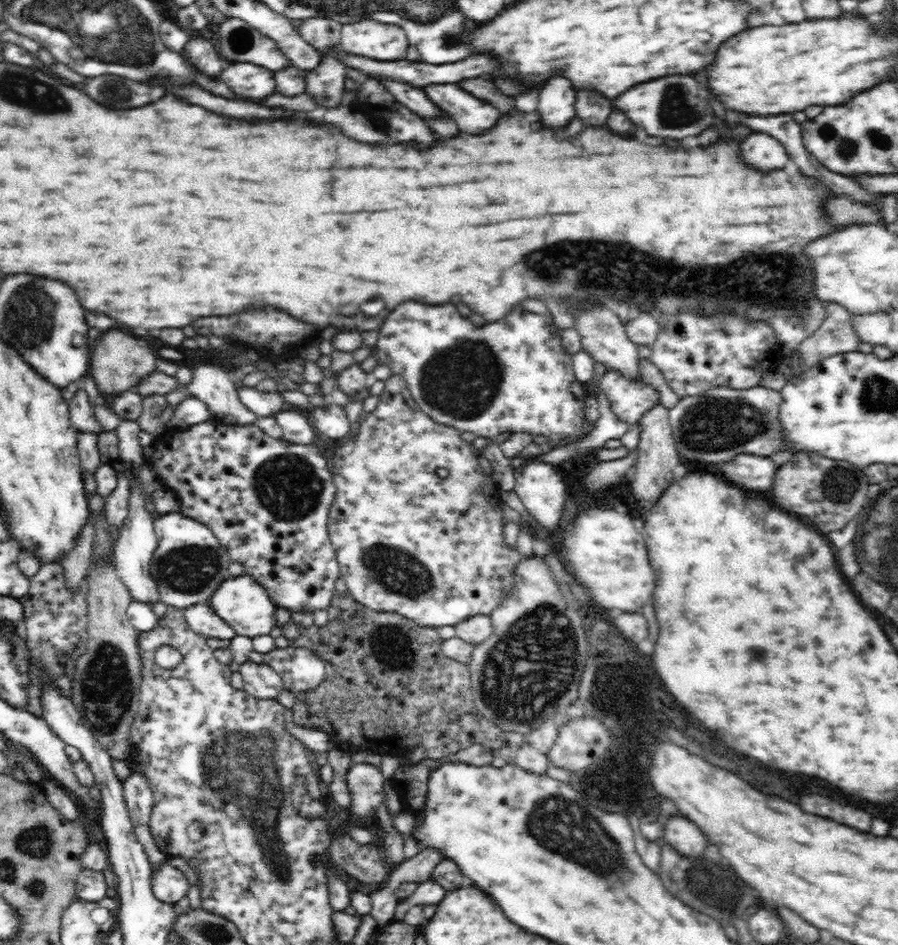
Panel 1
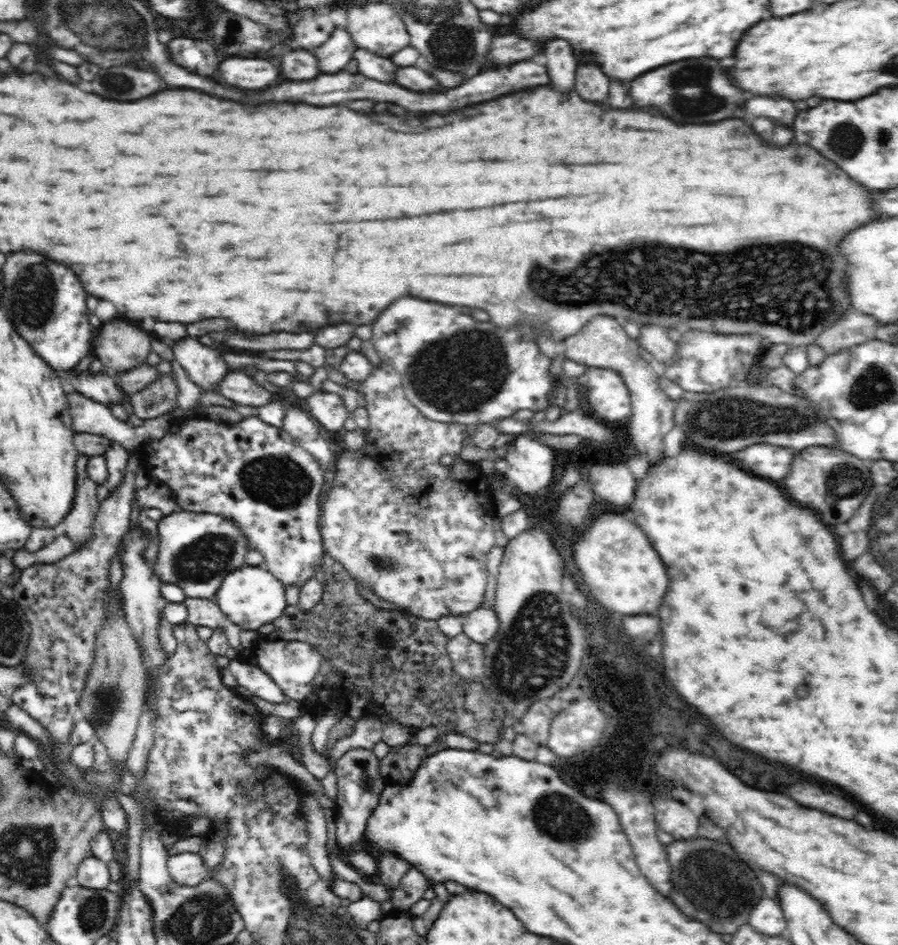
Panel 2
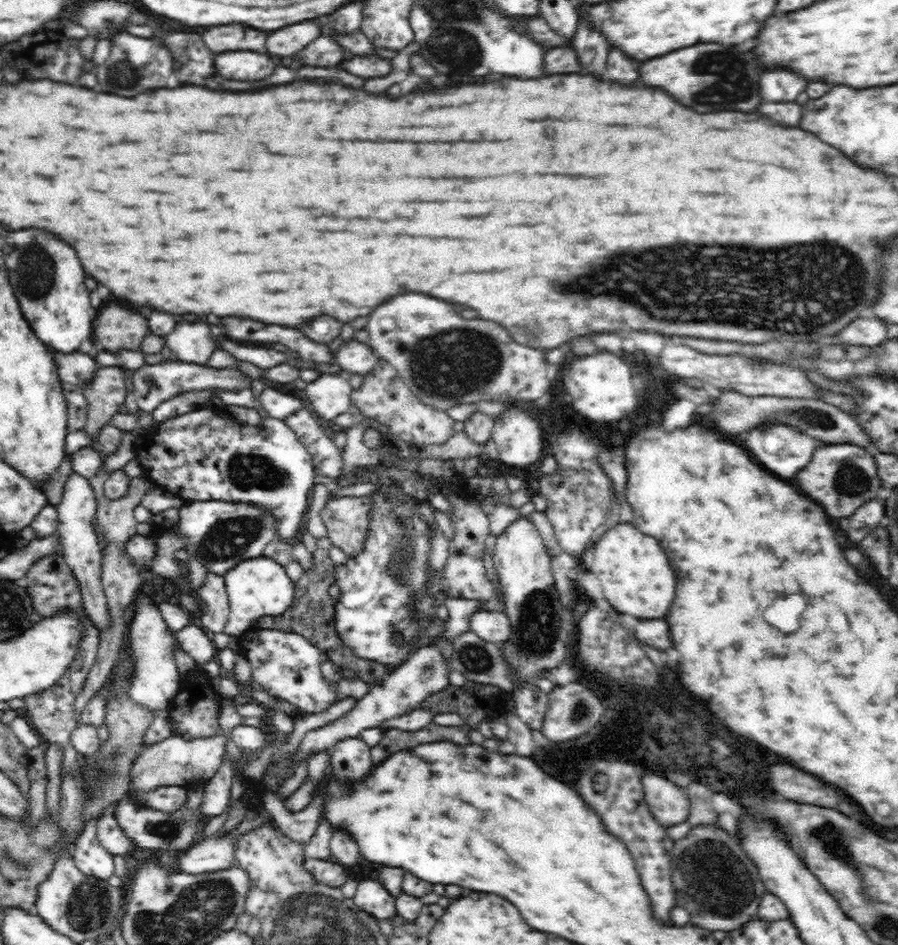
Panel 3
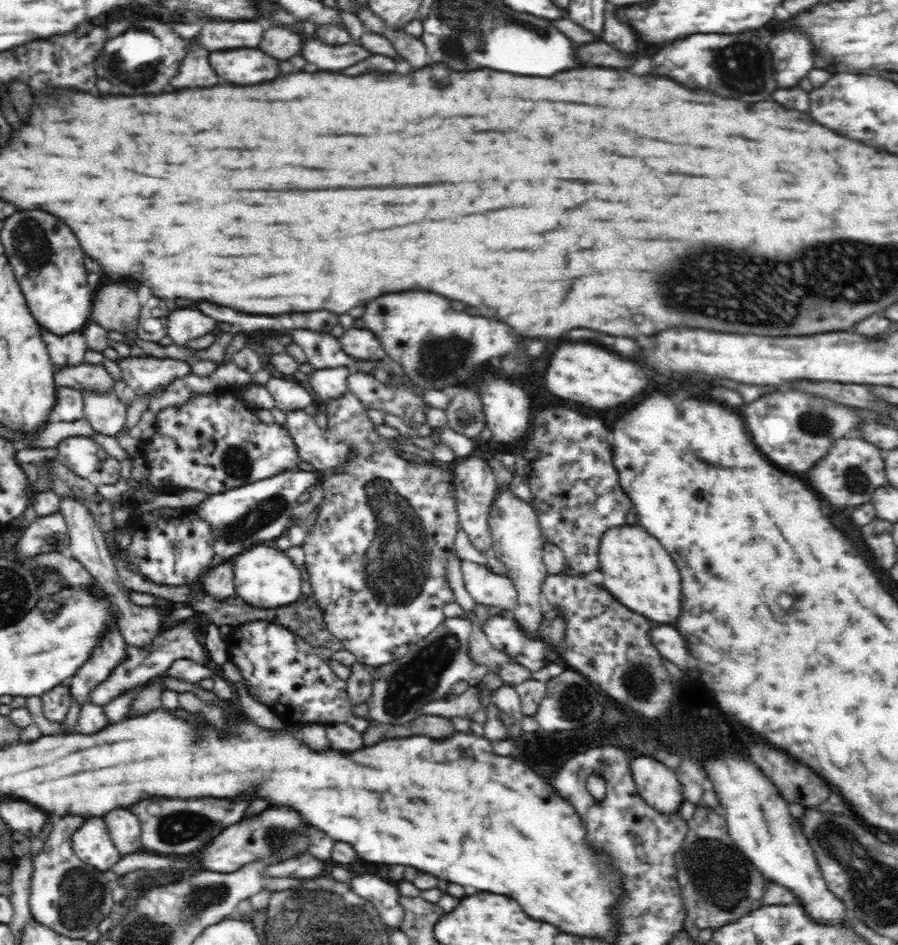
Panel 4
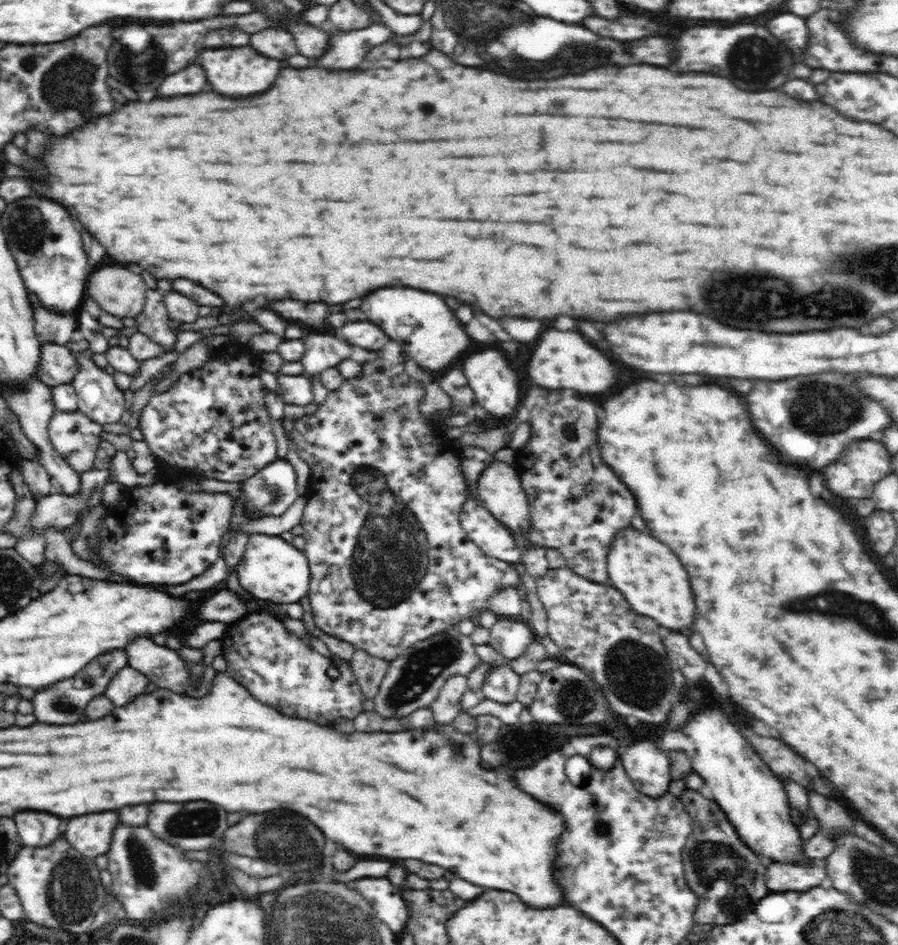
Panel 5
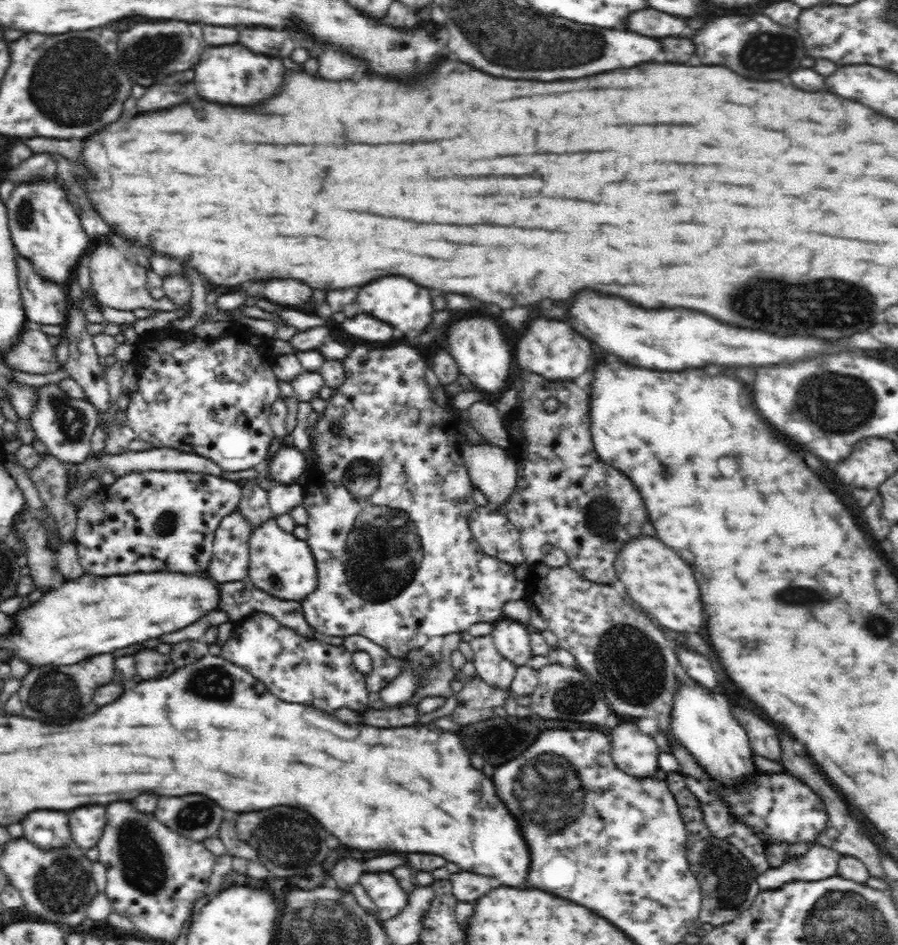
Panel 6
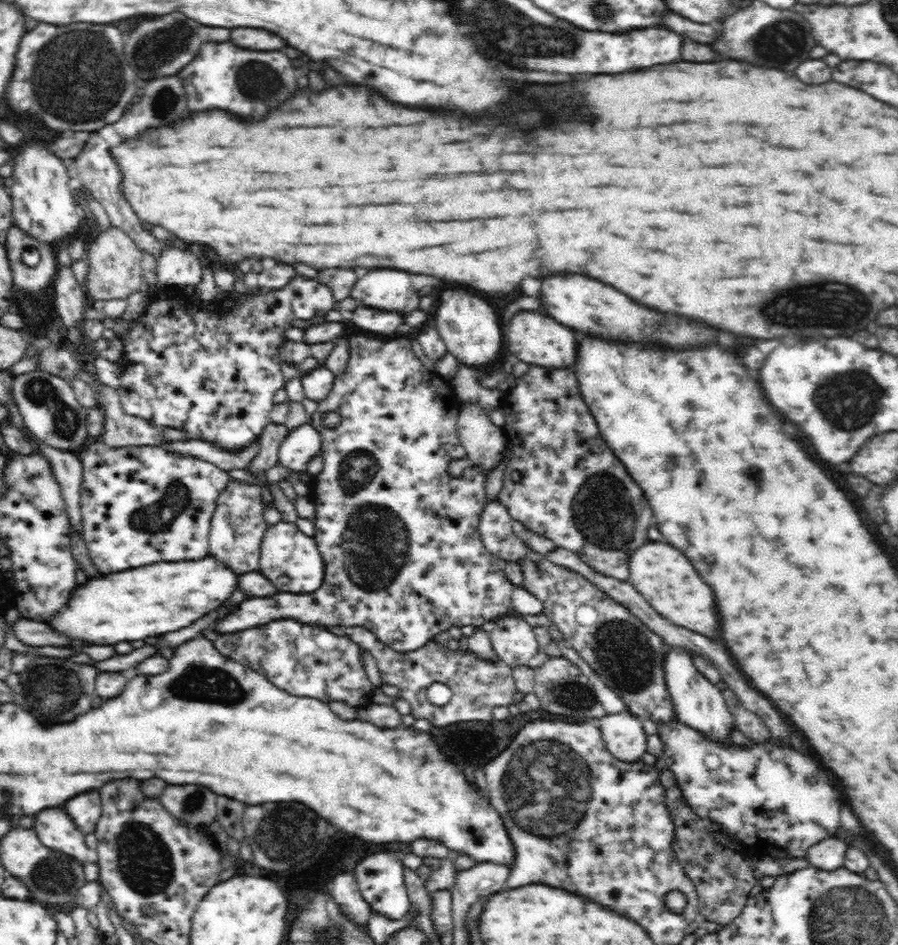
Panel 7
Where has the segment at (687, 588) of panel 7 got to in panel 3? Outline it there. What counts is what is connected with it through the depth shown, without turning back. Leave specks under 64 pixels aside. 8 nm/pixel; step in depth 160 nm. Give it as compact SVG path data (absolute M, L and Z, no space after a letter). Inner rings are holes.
M629 522L619 523L612 529L604 532L604 536L600 536L600 540L596 540L594 548L589 549L588 556L585 560L592 560L592 568L588 568L590 572L596 574L596 578L602 584L602 592L604 598L612 604L614 610L622 612L622 614L630 614L636 618L664 618L668 614L668 608L672 604L672 596L674 596L674 572L670 568L670 560L666 558L664 550L660 548L660 544L652 538L652 536L644 536L639 528Z

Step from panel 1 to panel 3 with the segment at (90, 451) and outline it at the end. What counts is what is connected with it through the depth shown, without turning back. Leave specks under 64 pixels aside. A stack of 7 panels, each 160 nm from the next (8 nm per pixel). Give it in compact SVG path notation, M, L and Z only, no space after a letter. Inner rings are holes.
M72 472L65 482L62 502L57 506L58 526L56 532L62 543L62 559L74 573L81 588L83 607L91 621L100 632L110 624L110 615L106 607L106 595L102 588L101 567L102 555L99 536L95 530L98 510L98 499L88 478Z

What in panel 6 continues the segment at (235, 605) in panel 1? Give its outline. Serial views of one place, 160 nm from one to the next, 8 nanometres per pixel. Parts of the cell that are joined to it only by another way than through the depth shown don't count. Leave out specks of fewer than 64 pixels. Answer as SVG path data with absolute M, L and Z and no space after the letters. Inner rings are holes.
M268 519L258 528L254 528L248 540L250 548L250 568L248 579L254 587L287 601L301 601L311 592L317 584L317 567L315 556L307 541L298 540L293 533L284 532L278 527L276 520Z

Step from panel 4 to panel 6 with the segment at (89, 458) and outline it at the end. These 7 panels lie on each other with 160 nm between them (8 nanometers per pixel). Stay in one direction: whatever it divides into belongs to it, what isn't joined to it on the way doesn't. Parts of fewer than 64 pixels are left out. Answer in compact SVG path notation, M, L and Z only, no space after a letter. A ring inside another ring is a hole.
M56 384L37 388L37 404L29 420L37 439L41 441L58 461L78 465L92 456L92 438L98 424L95 405L82 399L74 399L64 394Z

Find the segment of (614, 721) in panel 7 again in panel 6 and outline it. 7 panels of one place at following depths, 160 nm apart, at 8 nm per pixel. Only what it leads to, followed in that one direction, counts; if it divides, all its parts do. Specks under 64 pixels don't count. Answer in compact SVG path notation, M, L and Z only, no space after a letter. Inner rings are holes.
M620 724L612 730L611 757L618 768L633 777L654 777L660 769L660 747L655 737L644 734L634 724Z

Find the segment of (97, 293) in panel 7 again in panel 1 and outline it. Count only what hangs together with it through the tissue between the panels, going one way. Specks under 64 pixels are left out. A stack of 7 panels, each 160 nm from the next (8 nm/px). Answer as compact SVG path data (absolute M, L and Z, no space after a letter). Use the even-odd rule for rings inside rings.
M110 330L94 346L88 375L92 376L99 394L107 398L102 402L105 402L106 406L111 410L110 398L120 393L134 390L140 381L156 372L156 359L158 357L148 346L144 346L142 340L138 340L134 336L128 336L128 334L120 332L120 330Z

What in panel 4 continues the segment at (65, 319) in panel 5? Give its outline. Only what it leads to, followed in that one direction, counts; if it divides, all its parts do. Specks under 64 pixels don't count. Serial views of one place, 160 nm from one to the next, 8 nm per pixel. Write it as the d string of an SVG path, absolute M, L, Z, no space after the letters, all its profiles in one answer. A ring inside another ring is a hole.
M43 331L43 341L49 350L50 358L56 372L67 366L78 366L86 363L84 354L88 352L86 337L82 332L73 332L63 337L58 337L48 331Z

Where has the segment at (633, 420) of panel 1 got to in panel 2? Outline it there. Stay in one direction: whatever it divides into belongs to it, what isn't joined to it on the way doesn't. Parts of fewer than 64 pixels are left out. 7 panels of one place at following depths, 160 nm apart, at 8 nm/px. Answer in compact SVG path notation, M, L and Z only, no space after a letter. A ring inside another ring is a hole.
M589 367L582 383L598 420L614 425L632 416L630 391L615 369Z

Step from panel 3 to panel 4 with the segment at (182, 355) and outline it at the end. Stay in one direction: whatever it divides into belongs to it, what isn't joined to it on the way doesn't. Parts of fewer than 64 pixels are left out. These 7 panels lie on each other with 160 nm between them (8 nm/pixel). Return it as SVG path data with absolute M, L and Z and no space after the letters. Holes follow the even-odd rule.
M180 308L168 316L166 328L166 336L174 344L187 347L192 339L210 334L214 330L214 320L198 310Z

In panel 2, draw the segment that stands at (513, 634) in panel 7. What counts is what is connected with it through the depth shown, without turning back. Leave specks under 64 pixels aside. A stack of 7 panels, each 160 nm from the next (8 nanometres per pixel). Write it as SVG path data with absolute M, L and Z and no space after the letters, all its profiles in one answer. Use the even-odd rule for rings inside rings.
M482 606L466 614L462 632L470 640L486 645L499 631L499 620L494 609Z

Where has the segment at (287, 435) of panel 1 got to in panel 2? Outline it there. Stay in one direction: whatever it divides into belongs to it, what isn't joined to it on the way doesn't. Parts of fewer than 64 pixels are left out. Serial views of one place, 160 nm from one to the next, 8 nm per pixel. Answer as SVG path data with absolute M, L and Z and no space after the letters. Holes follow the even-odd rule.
M290 407L284 412L282 429L286 430L300 447L310 452L322 469L328 474L331 473L336 455L330 452L328 442L322 438L322 426L316 419L305 411Z

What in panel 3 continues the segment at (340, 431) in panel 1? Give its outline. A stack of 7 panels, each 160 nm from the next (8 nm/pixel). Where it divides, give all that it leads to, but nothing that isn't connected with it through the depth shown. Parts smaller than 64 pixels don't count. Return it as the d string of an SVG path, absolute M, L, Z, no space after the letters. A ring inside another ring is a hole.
M323 374L310 384L305 384L306 402L312 405L315 416L322 423L331 422L348 412L352 403L352 389L348 383L350 374Z

